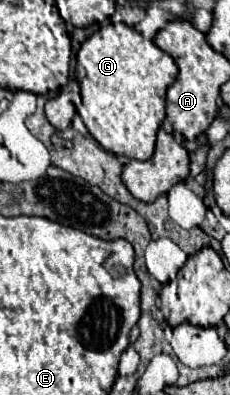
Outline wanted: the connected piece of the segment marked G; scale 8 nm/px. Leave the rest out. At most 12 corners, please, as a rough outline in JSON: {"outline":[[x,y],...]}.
{"outline":[[125,23],[77,52],[77,113],[113,155],[151,159],[173,57]]}

